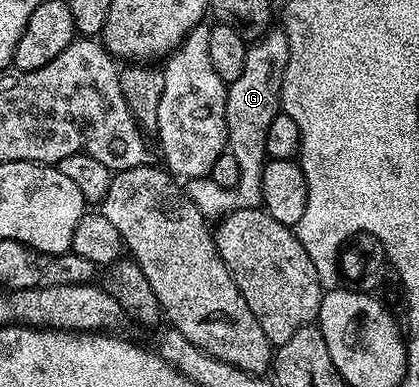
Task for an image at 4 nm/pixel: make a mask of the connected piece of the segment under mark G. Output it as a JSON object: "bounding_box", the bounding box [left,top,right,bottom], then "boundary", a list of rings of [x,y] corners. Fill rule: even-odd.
{"bounding_box":[187,27,289,219],"boundary":[[[273,27],[257,41],[249,45],[247,63],[243,63],[243,75],[227,85],[227,135],[228,152],[239,159],[239,183],[233,189],[219,187],[211,179],[197,179],[187,189],[187,196],[199,207],[206,219],[220,219],[231,212],[243,208],[258,208],[263,191],[263,171],[265,170],[265,148],[267,147],[267,127],[271,119],[281,112],[281,88],[283,75],[289,62],[289,40],[284,28]]]}

